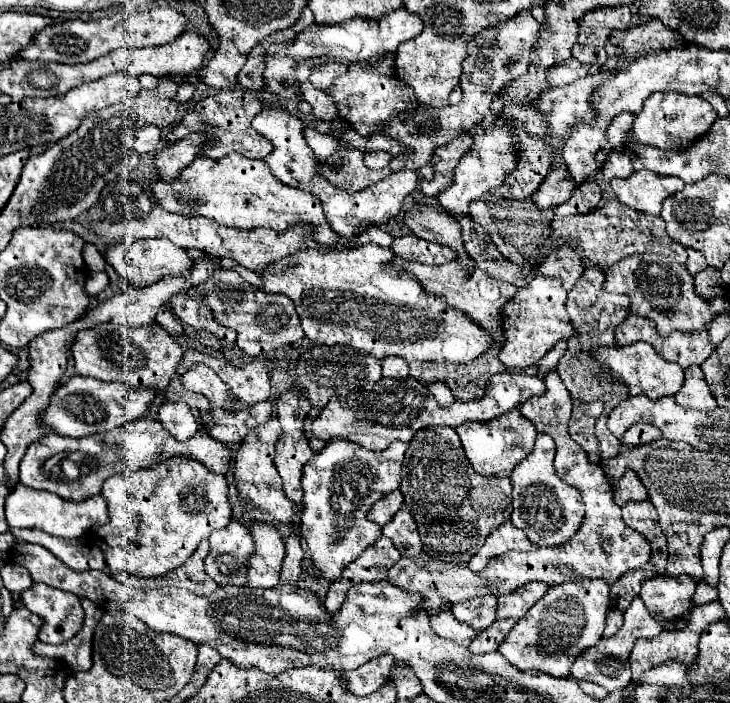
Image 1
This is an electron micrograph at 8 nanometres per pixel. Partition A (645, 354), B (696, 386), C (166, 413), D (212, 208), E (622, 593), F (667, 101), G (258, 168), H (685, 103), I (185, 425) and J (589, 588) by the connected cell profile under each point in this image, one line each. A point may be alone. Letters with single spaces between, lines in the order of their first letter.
A
B
C I
D G
E
F H
J

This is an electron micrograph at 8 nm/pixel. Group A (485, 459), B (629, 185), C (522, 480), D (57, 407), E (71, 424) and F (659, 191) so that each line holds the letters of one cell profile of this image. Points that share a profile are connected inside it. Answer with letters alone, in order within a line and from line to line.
A
B F
C
D E

